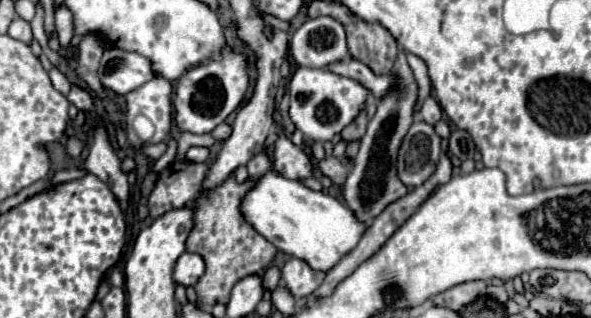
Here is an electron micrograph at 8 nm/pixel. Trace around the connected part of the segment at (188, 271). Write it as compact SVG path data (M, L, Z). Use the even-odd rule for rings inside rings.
M183 252L175 264L173 280L183 286L195 286L195 282L201 278L203 270L205 270L205 262L199 254Z

